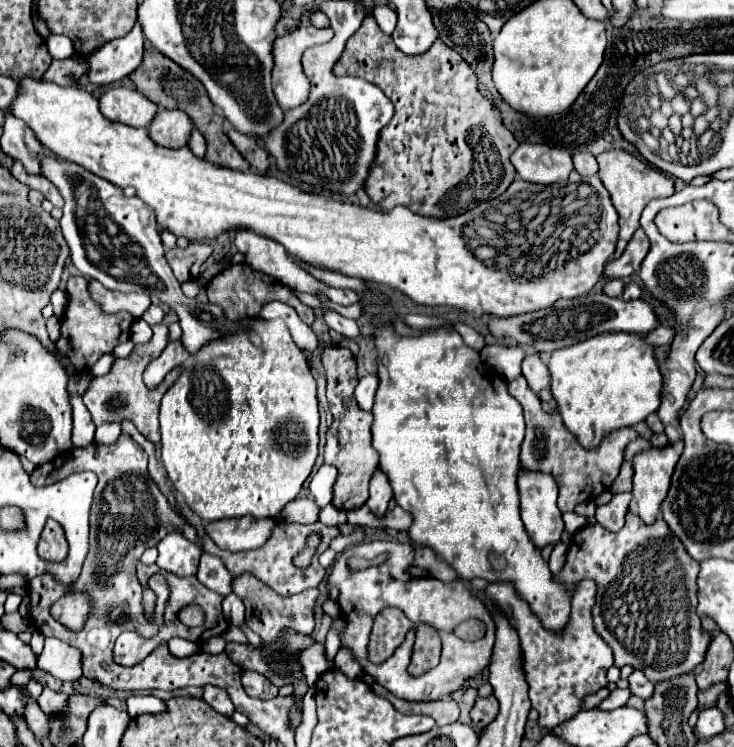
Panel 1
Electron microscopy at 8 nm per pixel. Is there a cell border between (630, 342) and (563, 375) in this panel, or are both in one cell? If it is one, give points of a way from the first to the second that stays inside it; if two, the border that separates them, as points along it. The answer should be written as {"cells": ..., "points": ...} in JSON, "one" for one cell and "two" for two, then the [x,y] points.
{"cells":"one","points":[[623,340],[597,350],[564,376]]}

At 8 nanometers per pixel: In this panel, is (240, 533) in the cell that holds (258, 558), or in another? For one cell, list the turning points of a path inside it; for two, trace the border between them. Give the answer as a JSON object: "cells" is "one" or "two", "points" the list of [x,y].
{"cells":"two","points":[[206,534],[221,549],[226,549],[233,553],[250,551],[262,547],[262,544],[269,540],[276,519]]}

